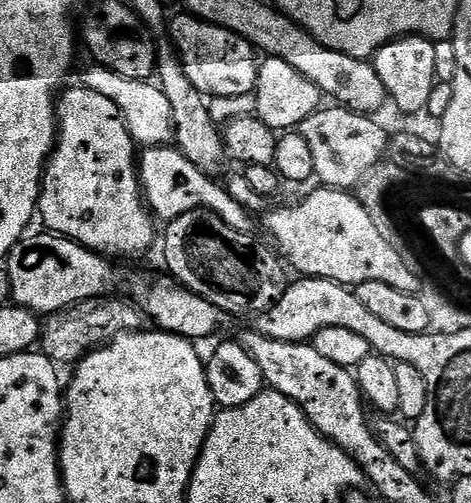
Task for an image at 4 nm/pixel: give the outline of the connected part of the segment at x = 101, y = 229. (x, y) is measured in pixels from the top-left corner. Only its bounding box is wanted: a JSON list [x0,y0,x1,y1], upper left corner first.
[38,87,157,259]

